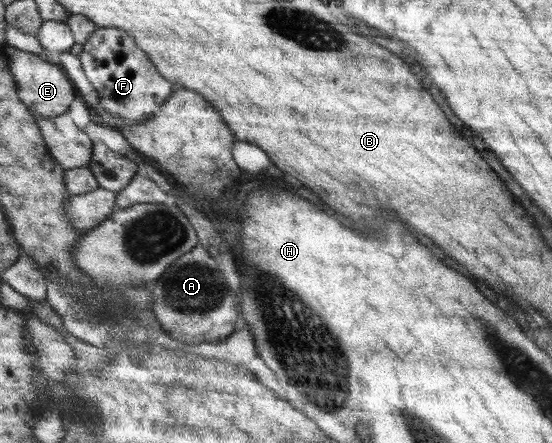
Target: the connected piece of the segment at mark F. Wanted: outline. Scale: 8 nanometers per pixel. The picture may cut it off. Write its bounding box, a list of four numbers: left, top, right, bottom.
[78,27,177,119]

